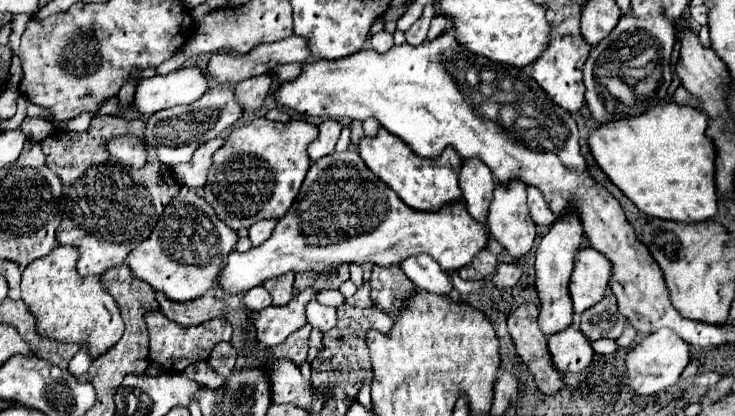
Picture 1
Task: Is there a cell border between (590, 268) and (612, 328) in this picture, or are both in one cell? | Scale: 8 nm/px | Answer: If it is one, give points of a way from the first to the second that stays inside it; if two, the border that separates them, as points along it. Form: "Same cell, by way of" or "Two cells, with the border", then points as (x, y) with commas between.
Two cells, with the border (577, 318), (584, 311), (586, 311), (586, 309), (589, 309), (590, 307), (592, 307), (592, 305), (599, 303), (607, 294), (609, 294), (610, 291)

